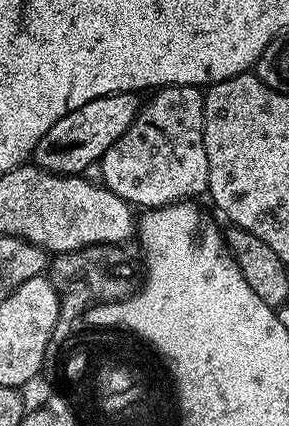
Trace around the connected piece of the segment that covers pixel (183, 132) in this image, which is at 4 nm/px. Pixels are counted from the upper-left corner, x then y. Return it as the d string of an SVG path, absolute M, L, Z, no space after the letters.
M165 86L156 89L148 97L152 98L140 105L139 114L127 131L104 152L97 166L97 170L103 173L102 185L135 208L151 208L156 204L167 204L172 200L204 193L209 180L209 160L205 156L203 139L203 95L204 91L197 86Z

